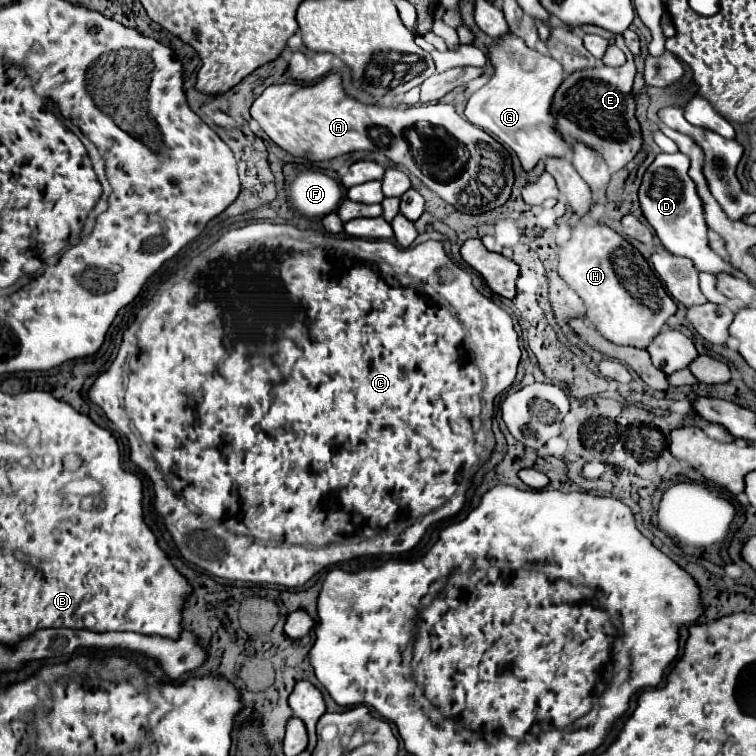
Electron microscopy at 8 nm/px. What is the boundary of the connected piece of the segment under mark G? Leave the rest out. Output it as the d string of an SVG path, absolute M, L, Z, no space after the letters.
M516 35L494 41L488 57L496 71L488 85L468 99L464 109L466 119L510 145L524 171L532 171L538 161L546 161L548 157L568 157L572 145L560 133L554 115L550 115L554 95L566 79L562 65L536 49L528 49Z

